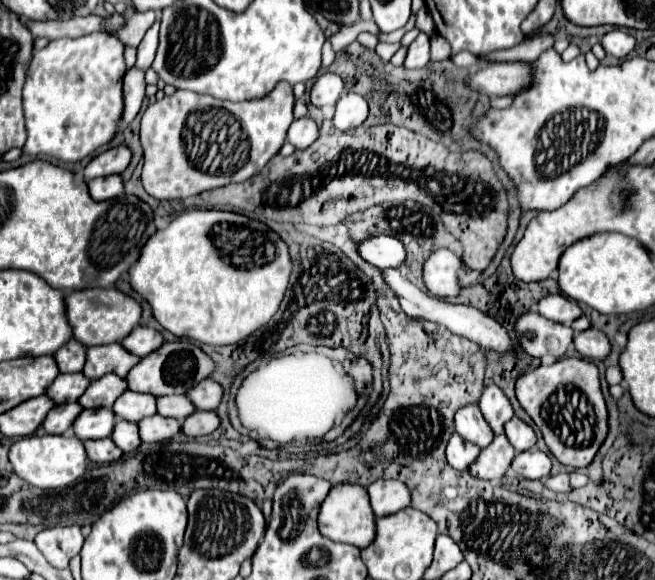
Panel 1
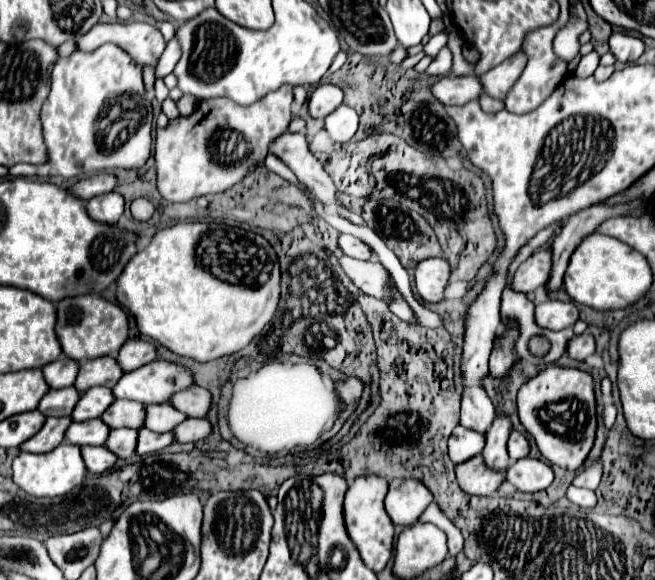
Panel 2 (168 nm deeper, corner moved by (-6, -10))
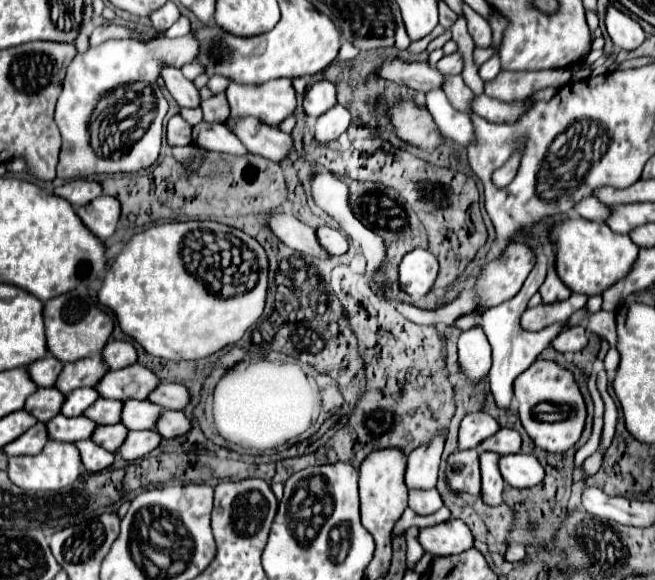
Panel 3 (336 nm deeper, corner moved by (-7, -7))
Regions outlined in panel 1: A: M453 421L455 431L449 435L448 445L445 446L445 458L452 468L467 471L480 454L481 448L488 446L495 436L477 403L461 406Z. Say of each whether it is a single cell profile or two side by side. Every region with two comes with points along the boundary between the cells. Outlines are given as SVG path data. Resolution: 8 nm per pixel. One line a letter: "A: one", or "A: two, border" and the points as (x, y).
A: two, border (454, 431), (462, 438), (474, 442), (480, 448)

